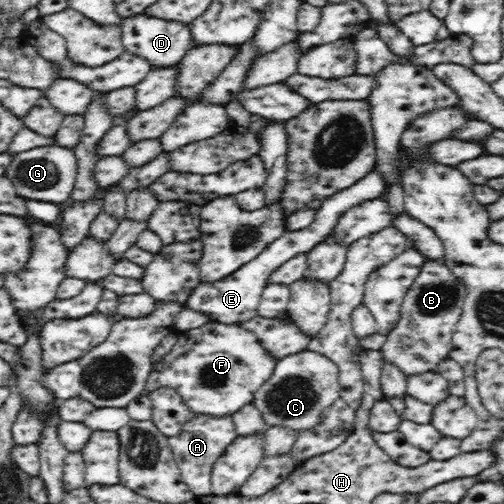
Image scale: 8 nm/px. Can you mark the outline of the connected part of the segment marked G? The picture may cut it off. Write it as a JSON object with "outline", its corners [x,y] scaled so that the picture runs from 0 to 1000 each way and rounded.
{"outline":[[[87,290],[28,308],[12,333],[12,351],[30,369],[32,381],[52,395],[125,405],[139,393],[153,353],[155,317],[143,296],[119,290]]]}

